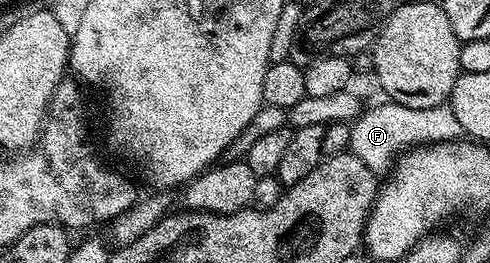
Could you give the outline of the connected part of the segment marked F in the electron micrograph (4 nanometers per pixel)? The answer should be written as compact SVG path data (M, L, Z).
M385 100L364 109L350 127L350 153L357 156L377 178L386 177L391 172L401 153L432 142L456 141L462 135L457 116L448 103L433 108L409 108Z

